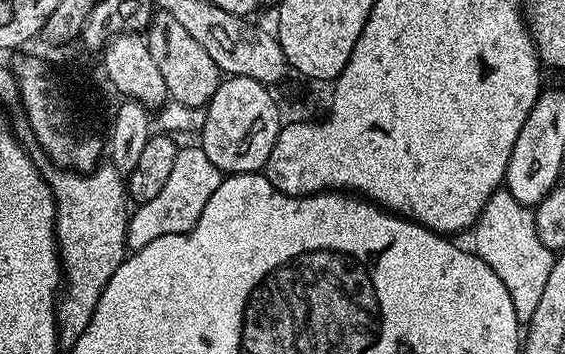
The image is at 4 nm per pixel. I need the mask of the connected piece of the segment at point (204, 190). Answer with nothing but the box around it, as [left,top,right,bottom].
[128,146,225,252]

